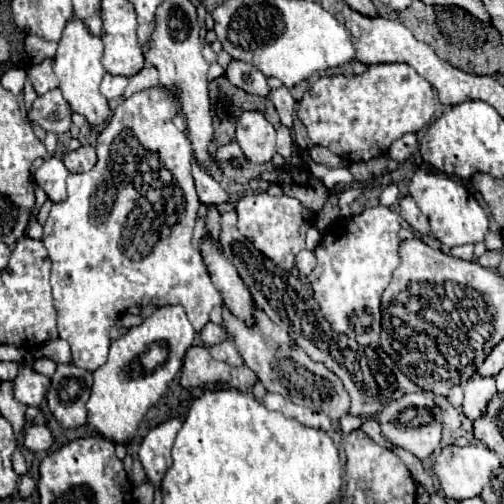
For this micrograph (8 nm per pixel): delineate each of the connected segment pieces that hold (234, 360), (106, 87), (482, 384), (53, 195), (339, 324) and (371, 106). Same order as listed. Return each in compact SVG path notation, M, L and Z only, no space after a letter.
M224 340L222 344L210 346L208 350L216 360L222 360L222 362L228 362L228 364L234 364L234 366L242 366L242 358L240 358L236 346L230 340Z
M106 74L102 84L100 84L100 92L106 96L106 98L120 98L126 90L126 84L128 84L128 78L126 76L114 76L114 74Z
M472 376L464 386L464 404L462 410L468 420L476 420L484 416L488 402L496 394L496 384L492 376Z
M46 158L42 166L34 172L36 182L44 188L48 198L52 202L62 202L66 200L66 178L68 178L68 168L60 158Z
M386 206L366 208L362 214L352 218L338 218L322 232L322 242L316 246L316 258L318 264L308 276L314 298L320 304L320 310L328 318L334 332L346 334L354 338L362 346L378 346L380 344L380 333L382 330L381 298L384 288L392 280L392 272L396 270L400 258L398 258L398 214L392 212Z
M378 64L368 66L360 76L326 76L320 78L302 98L298 106L298 118L308 130L312 144L324 146L338 154L346 162L366 162L388 152L390 144L408 132L418 132L434 116L434 90L428 80L418 76L408 64Z

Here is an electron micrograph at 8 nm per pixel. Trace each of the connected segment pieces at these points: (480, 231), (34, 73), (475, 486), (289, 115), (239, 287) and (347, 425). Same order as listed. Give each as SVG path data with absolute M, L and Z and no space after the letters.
M416 170L410 184L410 196L416 200L418 208L428 216L434 236L446 244L446 246L462 246L462 244L476 244L482 242L488 234L488 216L484 214L482 206L476 202L474 196L468 194L468 190L454 182L446 174L430 174L424 170Z
M44 60L38 66L32 66L32 70L30 70L28 76L30 76L32 86L34 86L34 90L36 90L38 96L46 94L48 90L58 88L58 78L52 72L52 62L50 60Z
M474 442L470 446L456 446L456 444L446 446L446 448L442 448L442 452L434 464L434 472L442 484L444 494L454 500L480 496L482 488L486 484L490 484L490 476L492 476L494 468L502 468L502 460L498 458L496 452L490 452L490 448L486 448L480 442Z
M284 86L276 88L276 90L272 90L272 92L268 94L268 98L270 98L272 104L276 106L282 124L288 126L288 128L292 128L292 118L294 118L294 100L292 100L288 88L284 88Z
M210 238L202 240L202 258L208 266L208 272L212 276L214 286L222 294L224 306L238 318L242 318L246 324L252 324L252 296L250 290L244 286L242 278L230 264L230 260L224 256L220 248L214 246Z
M348 414L348 416L344 416L344 418L340 420L342 432L346 432L346 434L348 434L348 432L354 432L354 430L360 430L362 424L364 424L364 420L358 418L358 416L352 416L352 414Z

